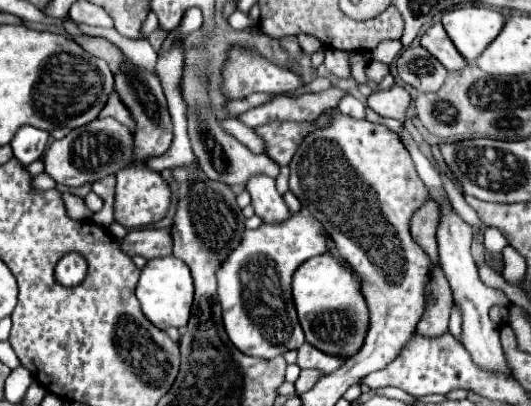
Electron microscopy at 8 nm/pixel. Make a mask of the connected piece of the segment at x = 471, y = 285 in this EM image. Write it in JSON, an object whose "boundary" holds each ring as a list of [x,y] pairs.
{"boundary":[[[439,207],[441,209],[441,225],[437,231],[437,241],[439,241],[439,257],[441,257],[441,269],[451,285],[453,297],[455,297],[455,305],[461,311],[461,341],[465,345],[465,349],[475,357],[479,367],[487,367],[491,371],[503,371],[507,375],[511,375],[511,371],[507,369],[505,357],[503,357],[503,349],[499,343],[499,327],[489,319],[489,307],[493,307],[495,303],[507,303],[507,297],[503,291],[499,289],[491,289],[487,287],[479,273],[477,273],[477,265],[471,257],[471,237],[473,237],[473,229],[451,209]]]}

